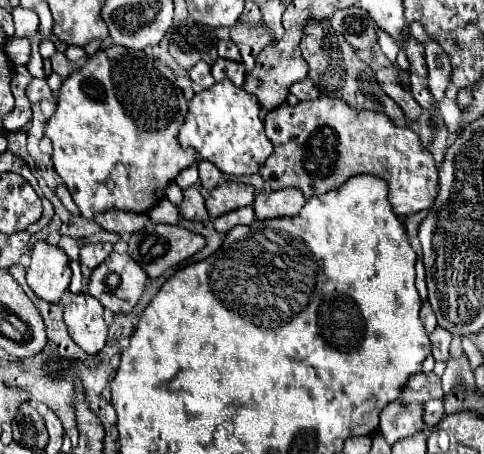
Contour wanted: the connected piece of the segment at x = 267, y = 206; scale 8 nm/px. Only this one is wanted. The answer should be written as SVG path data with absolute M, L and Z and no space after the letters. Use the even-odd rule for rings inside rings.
M284 188L258 192L252 208L260 220L268 220L280 216L296 216L304 204L306 198L298 188Z

